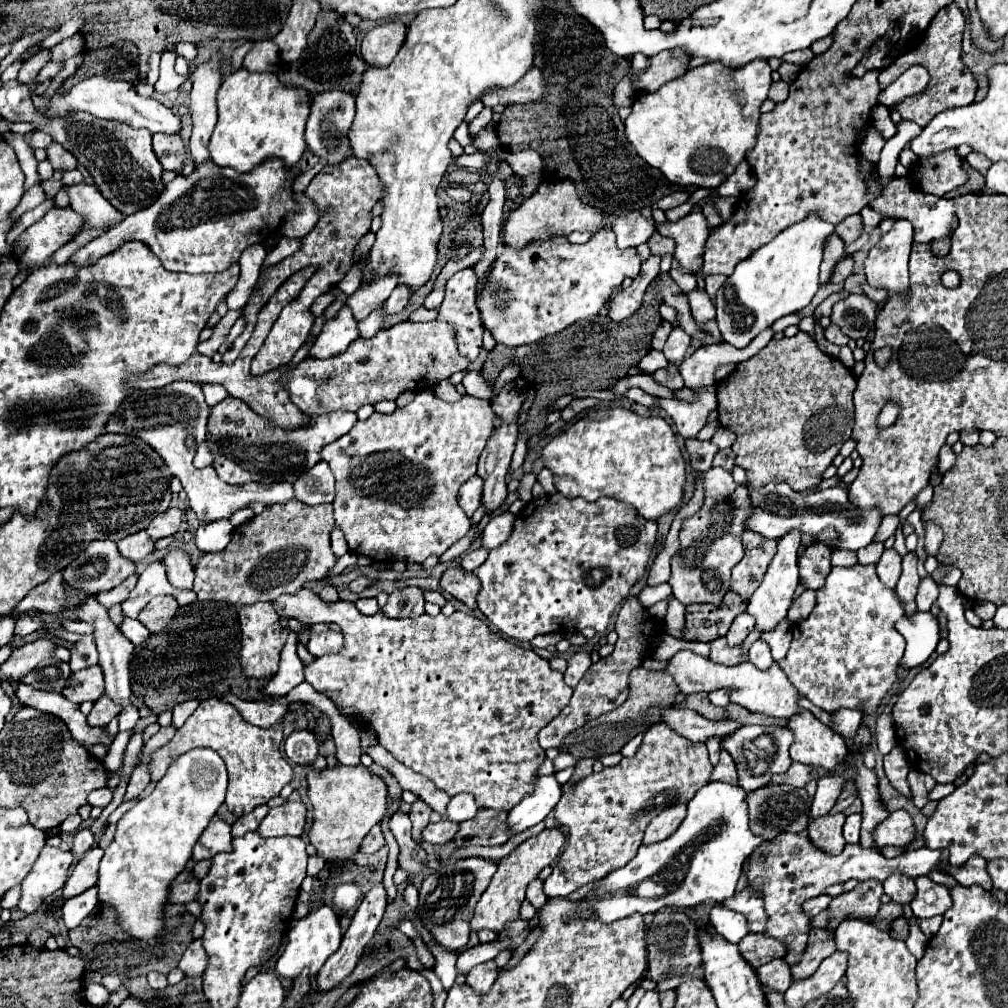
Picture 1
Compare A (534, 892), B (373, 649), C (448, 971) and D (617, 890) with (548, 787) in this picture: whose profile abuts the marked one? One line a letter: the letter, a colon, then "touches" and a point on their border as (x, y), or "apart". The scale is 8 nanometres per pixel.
A: apart
B: touches (525, 795)
C: apart
D: apart

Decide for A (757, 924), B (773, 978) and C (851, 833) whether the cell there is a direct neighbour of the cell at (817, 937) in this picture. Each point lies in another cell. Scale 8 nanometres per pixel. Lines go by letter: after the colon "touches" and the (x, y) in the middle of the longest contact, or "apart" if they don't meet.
A: apart
B: touches (790, 973)
C: apart

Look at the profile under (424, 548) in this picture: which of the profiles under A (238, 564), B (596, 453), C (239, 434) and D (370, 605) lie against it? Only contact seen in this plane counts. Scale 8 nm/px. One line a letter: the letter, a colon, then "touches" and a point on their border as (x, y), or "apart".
A: touches (333, 513)
B: apart
C: touches (334, 440)
D: apart

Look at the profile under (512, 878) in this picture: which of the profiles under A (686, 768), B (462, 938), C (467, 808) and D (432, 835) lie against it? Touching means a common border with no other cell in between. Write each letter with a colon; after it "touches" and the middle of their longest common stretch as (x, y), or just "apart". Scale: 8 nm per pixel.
A: touches (563, 833)
B: touches (480, 898)
C: apart
D: apart

